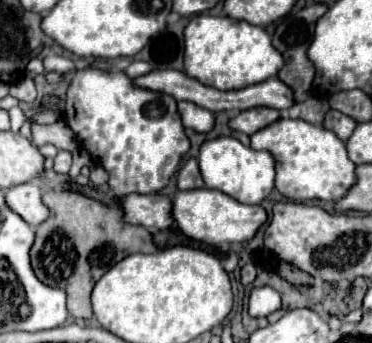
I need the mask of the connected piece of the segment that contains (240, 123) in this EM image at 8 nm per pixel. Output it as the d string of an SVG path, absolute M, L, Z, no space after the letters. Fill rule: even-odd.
M250 108L250 110L240 112L236 118L232 118L230 128L232 130L238 128L238 132L244 132L250 136L276 120L280 120L280 112L274 108Z

